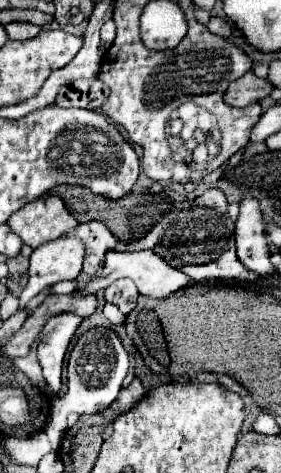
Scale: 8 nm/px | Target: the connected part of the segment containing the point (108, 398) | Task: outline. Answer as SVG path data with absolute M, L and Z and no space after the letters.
M91 328L87 330L73 346L71 356L69 356L69 390L63 398L59 398L52 405L50 414L47 418L45 432L48 435L52 445L52 452L59 453L62 439L67 430L67 416L71 412L77 414L95 414L105 410L119 394L123 378L127 376L127 368L129 368L129 356L121 344L121 338L115 330L111 328Z

